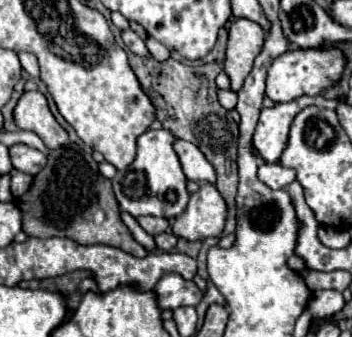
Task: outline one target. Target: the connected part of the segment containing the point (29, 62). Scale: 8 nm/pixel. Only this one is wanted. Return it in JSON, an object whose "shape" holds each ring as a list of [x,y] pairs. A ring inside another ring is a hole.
{"shape":[[[18,53],[18,59],[20,59],[20,63],[22,63],[22,69],[34,79],[34,81],[38,81],[38,61],[36,61],[36,57],[32,55],[32,53]]]}

